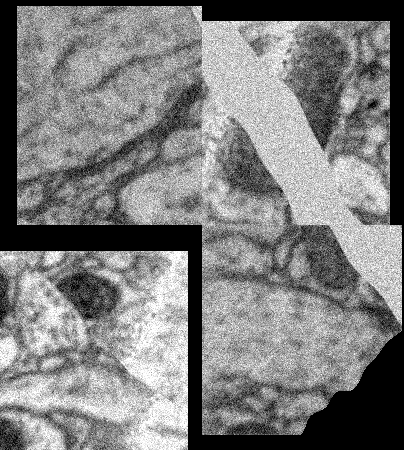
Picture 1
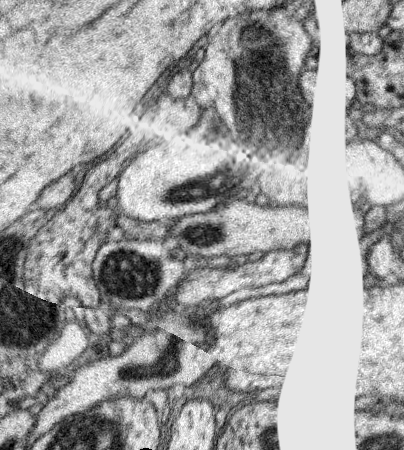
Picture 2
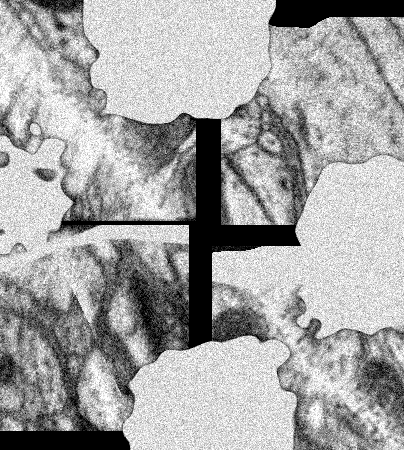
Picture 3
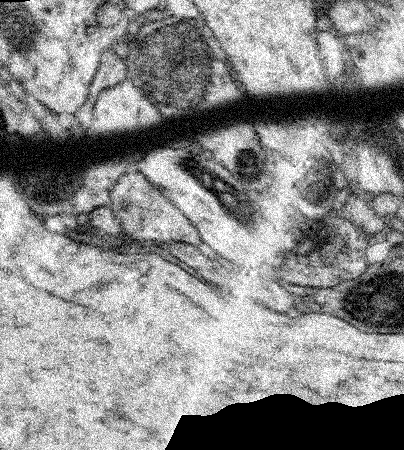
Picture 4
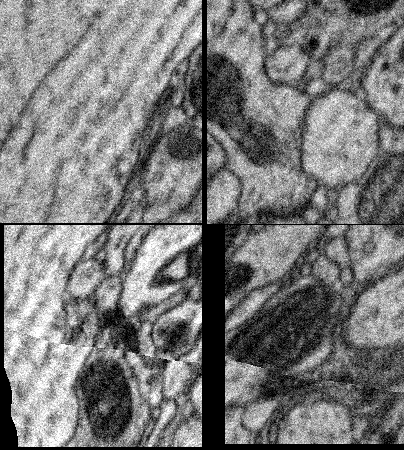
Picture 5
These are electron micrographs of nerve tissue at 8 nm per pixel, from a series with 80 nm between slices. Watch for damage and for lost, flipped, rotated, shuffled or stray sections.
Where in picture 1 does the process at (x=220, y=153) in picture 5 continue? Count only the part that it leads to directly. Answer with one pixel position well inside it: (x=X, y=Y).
(x=182, y=142)

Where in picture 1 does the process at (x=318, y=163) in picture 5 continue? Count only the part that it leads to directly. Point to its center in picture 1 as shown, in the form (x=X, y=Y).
(x=350, y=180)

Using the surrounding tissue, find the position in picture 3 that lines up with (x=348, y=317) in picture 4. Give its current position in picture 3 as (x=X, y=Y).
(x=392, y=366)

